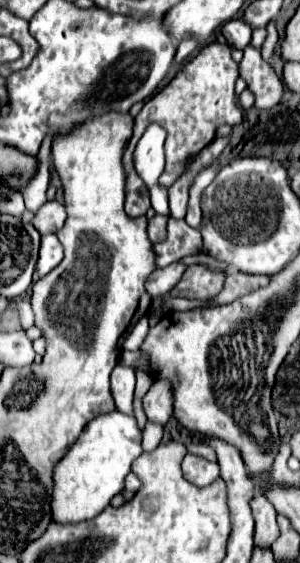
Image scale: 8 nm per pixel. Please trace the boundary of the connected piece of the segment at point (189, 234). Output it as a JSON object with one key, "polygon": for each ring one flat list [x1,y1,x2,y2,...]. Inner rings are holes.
{"polygon":[[175,218,169,220,167,226,167,238,161,244,155,244,155,254,157,254,157,266,169,266,171,262,177,262,185,256,193,256,201,252,201,232,191,228,185,220,177,222]]}

